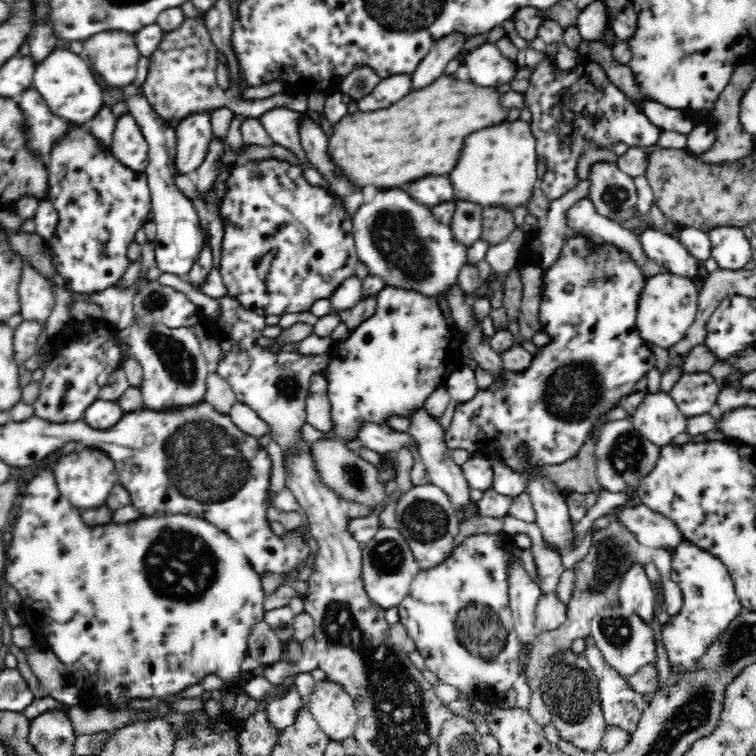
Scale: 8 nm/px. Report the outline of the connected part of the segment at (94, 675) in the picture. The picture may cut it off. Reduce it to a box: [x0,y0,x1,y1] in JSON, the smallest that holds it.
[4,470,265,710]

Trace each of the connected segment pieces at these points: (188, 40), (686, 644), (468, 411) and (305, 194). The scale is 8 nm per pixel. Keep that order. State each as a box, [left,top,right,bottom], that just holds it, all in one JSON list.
[[143,17,308,121],[662,543,743,674],[444,239,655,473],[219,159,360,317]]

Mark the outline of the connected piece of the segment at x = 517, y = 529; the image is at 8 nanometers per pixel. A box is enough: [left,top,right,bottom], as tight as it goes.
[502,515,564,594]

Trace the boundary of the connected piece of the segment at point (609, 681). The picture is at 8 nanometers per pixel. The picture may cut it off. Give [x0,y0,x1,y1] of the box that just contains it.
[585,638,648,732]

